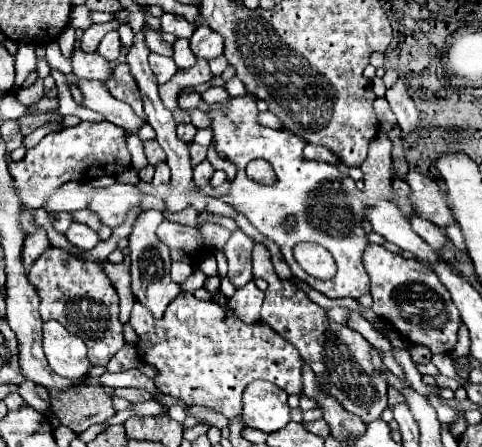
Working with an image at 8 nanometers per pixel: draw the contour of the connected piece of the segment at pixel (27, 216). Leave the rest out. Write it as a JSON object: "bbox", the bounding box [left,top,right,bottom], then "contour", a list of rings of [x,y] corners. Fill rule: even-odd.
{"bbox":[19,207,39,235],"contour":[[[23,207],[23,213],[19,215],[19,223],[23,225],[23,233],[25,233],[25,235],[31,235],[31,233],[35,233],[35,229],[39,227],[39,225],[35,223],[33,209],[29,209],[29,207]]]}

